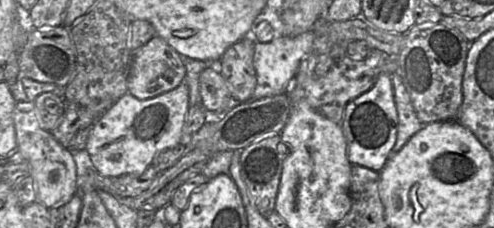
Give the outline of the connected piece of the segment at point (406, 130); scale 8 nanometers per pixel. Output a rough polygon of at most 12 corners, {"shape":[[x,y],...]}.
{"shape":[[399,73],[391,79],[398,112],[392,155],[423,127]]}

